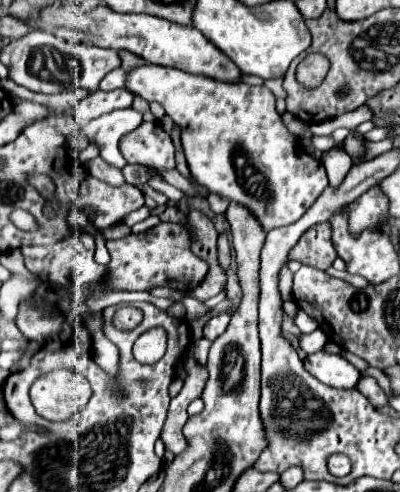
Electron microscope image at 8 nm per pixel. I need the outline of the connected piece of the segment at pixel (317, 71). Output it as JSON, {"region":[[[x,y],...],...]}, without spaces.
{"region":[[[306,55],[304,61],[298,65],[296,77],[302,85],[308,89],[314,89],[314,85],[320,85],[324,81],[324,75],[328,73],[328,59],[324,55]]]}

